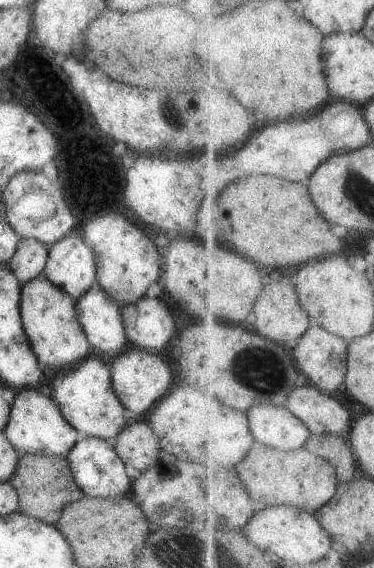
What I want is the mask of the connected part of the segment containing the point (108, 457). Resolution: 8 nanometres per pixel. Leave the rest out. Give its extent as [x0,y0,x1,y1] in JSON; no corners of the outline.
[66,436,132,498]

